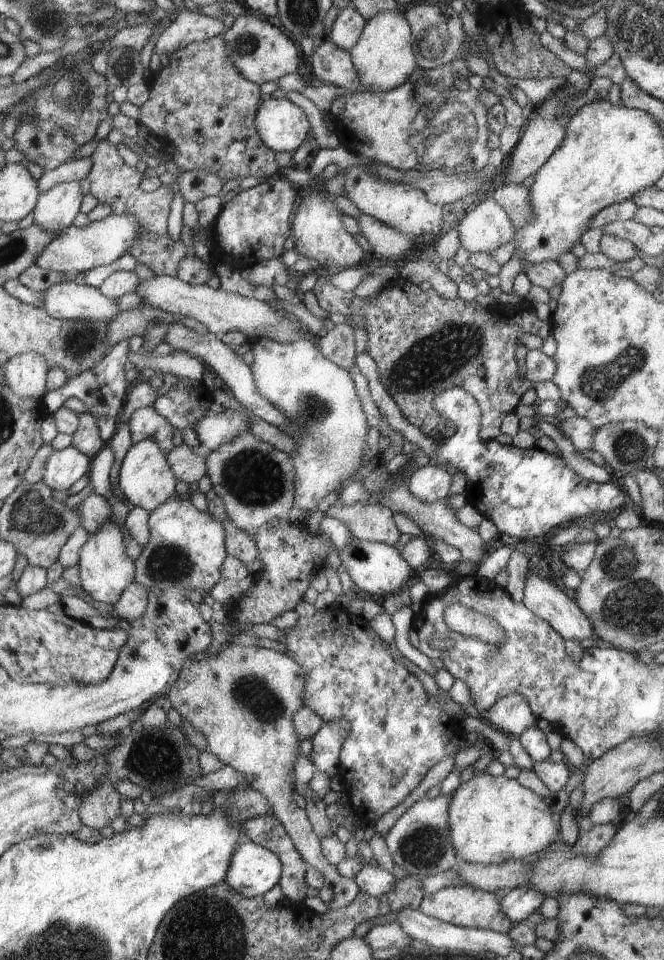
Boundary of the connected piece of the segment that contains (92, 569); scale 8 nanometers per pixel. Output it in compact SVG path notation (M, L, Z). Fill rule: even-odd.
M114 516L106 526L102 526L98 532L90 535L84 548L80 550L79 576L81 587L98 602L104 602L116 606L120 598L126 592L127 587L135 579L135 562L126 554L126 540L122 528L114 522Z

